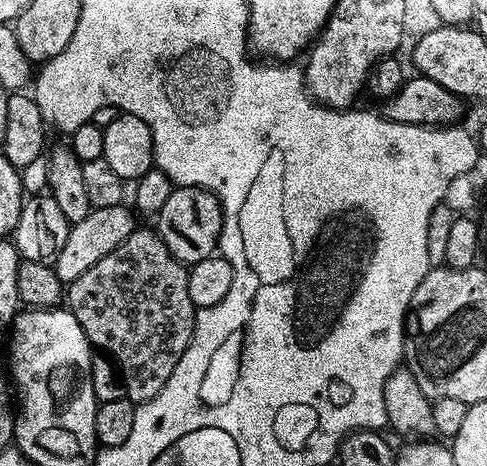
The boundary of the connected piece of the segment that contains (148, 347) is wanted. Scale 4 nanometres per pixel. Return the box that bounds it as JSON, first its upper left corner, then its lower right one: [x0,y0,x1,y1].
[67,226,198,404]

